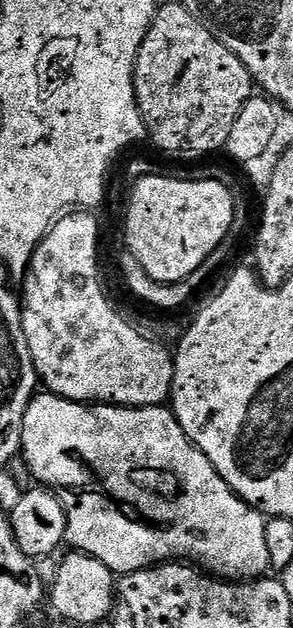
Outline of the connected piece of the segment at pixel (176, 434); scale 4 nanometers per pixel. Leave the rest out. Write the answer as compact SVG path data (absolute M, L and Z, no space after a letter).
M37 392L28 404L24 416L24 430L20 436L20 453L32 472L34 482L51 491L64 505L68 516L67 544L73 550L87 553L89 557L98 559L116 575L127 575L139 569L150 569L161 563L195 563L201 570L207 571L217 579L228 583L247 583L263 578L272 561L272 553L268 550L268 529L264 526L265 518L257 510L240 499L240 496L218 475L218 471L210 463L210 459L182 431L175 413L171 408L159 405L148 405L144 409L134 409L122 405L102 405L71 401L59 397L57 393Z

